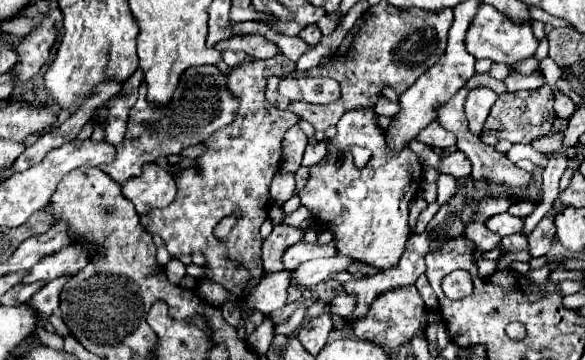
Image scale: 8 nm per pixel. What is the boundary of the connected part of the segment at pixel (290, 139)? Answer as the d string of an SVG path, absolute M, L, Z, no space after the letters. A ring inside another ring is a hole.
M292 126L286 132L286 136L282 140L282 152L284 152L282 168L286 172L296 172L300 168L306 144L308 144L308 136L300 130L300 126Z

